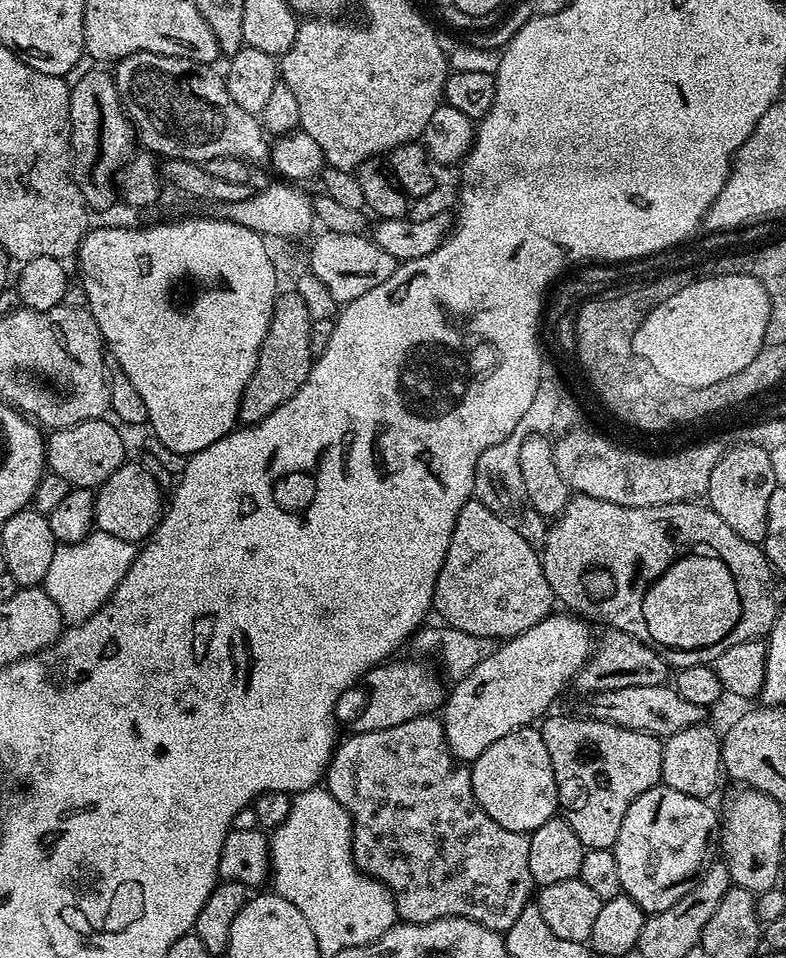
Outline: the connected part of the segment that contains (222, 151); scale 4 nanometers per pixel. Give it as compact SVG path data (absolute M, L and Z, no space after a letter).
M139 52L138 54L128 55L126 58L115 61L114 64L116 89L120 95L120 101L125 112L132 120L133 127L137 132L137 137L141 145L147 151L154 152L159 157L165 159L194 161L196 163L204 163L210 158L238 157L254 166L257 166L256 164L267 165L271 159L271 147L269 140L266 140L267 135L265 134L261 121L256 116L250 115L248 111L242 109L242 106L238 106L238 104L230 98L227 81L225 77L221 73L219 75L216 70L217 69L211 65L196 63L188 59L174 58L173 56L156 55L153 52Z

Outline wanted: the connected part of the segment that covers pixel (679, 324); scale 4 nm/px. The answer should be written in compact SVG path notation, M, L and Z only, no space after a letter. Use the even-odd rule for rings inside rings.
M726 274L702 277L682 289L684 292L680 292L680 296L672 296L664 308L656 308L656 312L648 316L648 324L644 324L640 336L636 336L636 348L640 348L668 380L680 380L680 384L712 384L712 380L720 380L720 376L727 378L728 372L737 374L738 370L746 370L748 360L758 354L766 334L766 322L770 322L770 298L766 286L762 286L758 278L746 274Z

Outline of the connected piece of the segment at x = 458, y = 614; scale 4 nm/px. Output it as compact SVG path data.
M481 500L466 501L458 510L454 534L442 570L438 570L432 599L435 615L440 615L447 627L503 642L553 615L552 604L550 582L546 582L534 545L518 534L511 519L491 512Z

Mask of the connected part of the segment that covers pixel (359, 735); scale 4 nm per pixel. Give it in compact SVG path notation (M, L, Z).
M435 715L410 718L410 722L402 722L402 726L390 726L390 730L374 730L373 732L353 732L345 735L337 743L328 764L326 787L330 795L342 802L344 809L352 815L352 853L357 866L367 876L381 880L392 891L396 900L396 914L401 921L409 924L429 924L441 920L443 916L461 916L467 920L478 922L490 930L501 934L514 926L518 914L533 899L534 885L530 874L530 835L526 832L506 830L506 826L498 826L486 810L478 806L472 789L472 770L467 763L461 762L448 751L448 743L444 737L444 725Z

